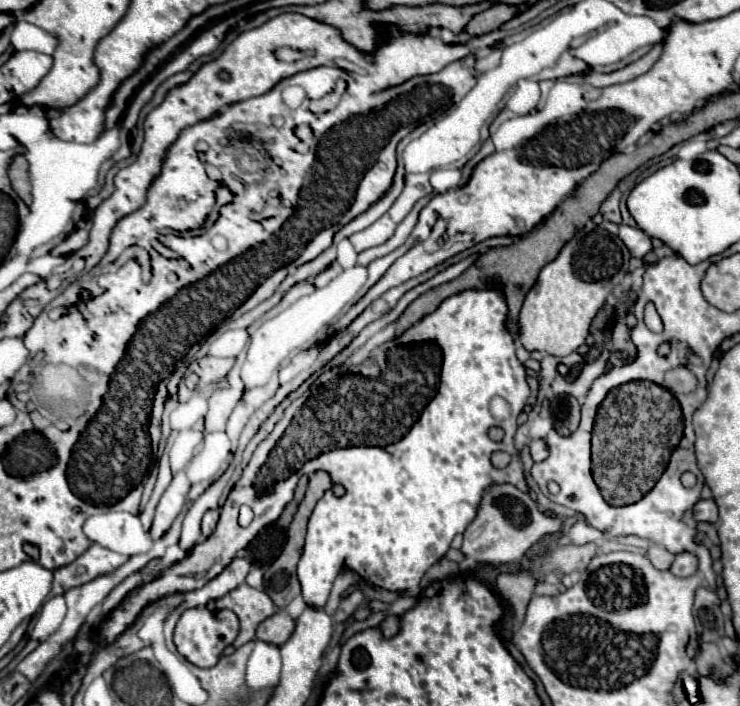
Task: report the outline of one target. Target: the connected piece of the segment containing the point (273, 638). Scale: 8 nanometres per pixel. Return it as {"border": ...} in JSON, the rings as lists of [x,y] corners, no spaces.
{"border":[[[279,610],[259,624],[257,640],[279,646],[293,634],[293,628],[295,628],[295,620],[285,610]]]}

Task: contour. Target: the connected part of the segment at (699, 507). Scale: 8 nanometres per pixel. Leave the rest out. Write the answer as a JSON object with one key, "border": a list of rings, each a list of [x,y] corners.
{"border":[[[699,500],[693,508],[693,516],[695,520],[701,520],[701,522],[717,522],[719,518],[719,512],[717,512],[717,504],[715,500]]]}

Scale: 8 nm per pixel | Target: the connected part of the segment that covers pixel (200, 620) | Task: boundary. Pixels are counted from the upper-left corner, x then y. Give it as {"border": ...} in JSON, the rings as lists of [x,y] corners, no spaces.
{"border":[[[191,608],[185,610],[175,626],[175,646],[181,656],[199,668],[211,668],[217,664],[225,646],[233,644],[239,634],[239,620],[235,612],[229,610],[209,610],[209,608]]]}

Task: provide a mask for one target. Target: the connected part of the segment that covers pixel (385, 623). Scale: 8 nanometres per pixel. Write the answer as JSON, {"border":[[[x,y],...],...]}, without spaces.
{"border":[[[387,614],[387,616],[379,622],[377,628],[381,630],[381,634],[383,634],[385,638],[393,638],[393,636],[399,632],[399,616]]]}

